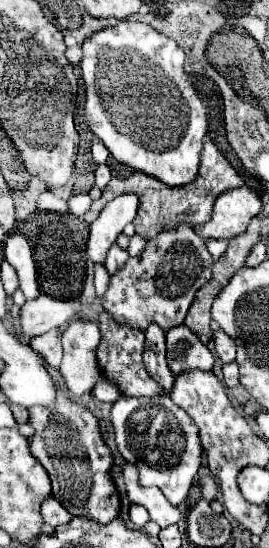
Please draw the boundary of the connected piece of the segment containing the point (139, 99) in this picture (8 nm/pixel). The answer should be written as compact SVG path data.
M123 21L115 27L105 27L83 43L81 71L87 87L85 119L89 129L105 143L119 163L143 171L171 187L187 185L197 177L199 153L207 133L205 105L189 83L183 63L185 53L173 39L161 35L151 25L137 21Z

